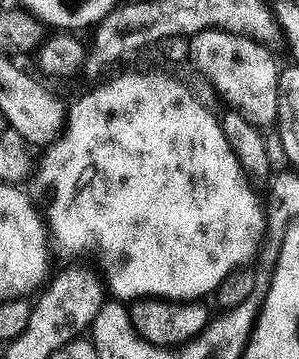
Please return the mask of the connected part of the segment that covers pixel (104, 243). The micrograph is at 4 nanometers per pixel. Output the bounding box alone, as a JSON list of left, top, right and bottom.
[36,72,260,303]

